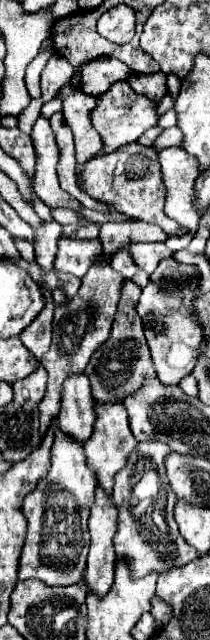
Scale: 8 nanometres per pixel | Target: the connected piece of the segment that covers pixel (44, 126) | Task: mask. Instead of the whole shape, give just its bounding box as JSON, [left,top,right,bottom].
[32,117,80,209]

